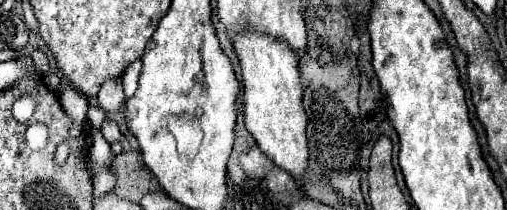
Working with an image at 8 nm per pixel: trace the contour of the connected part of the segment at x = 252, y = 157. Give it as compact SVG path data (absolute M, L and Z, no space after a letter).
M252 146L240 154L240 166L248 178L258 178L264 176L264 172L270 170L270 166L274 164L258 150L258 146Z

